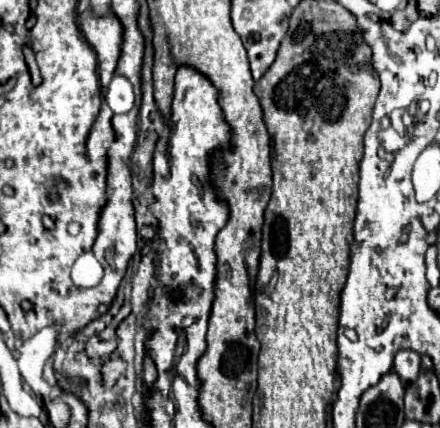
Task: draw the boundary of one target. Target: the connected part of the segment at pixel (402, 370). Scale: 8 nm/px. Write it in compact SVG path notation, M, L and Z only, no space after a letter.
M400 350L394 358L394 368L392 368L404 384L414 382L420 374L420 356L414 350Z

